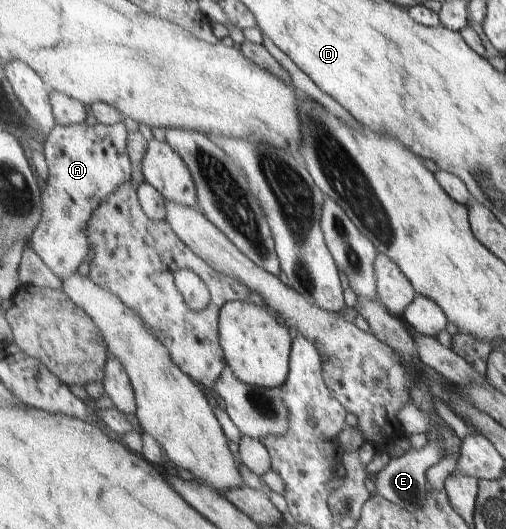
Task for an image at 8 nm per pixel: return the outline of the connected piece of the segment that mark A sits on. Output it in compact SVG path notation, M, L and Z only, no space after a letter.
M124 121L114 126L56 124L44 143L48 177L42 191L42 216L30 243L46 266L62 281L76 273L82 262L90 259L87 226L92 213L123 182L133 180L134 164L128 154L128 135Z

